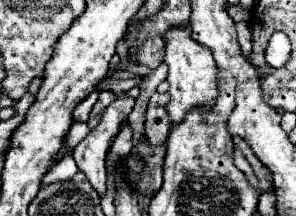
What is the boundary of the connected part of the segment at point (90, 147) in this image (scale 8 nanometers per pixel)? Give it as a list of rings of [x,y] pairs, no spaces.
[[[121,97],[115,99],[105,109],[105,115],[97,129],[93,129],[73,151],[73,159],[77,167],[87,175],[89,183],[95,187],[95,191],[103,197],[107,191],[107,171],[105,171],[105,157],[109,151],[111,141],[119,133],[119,125],[123,119],[131,113],[135,99]]]

